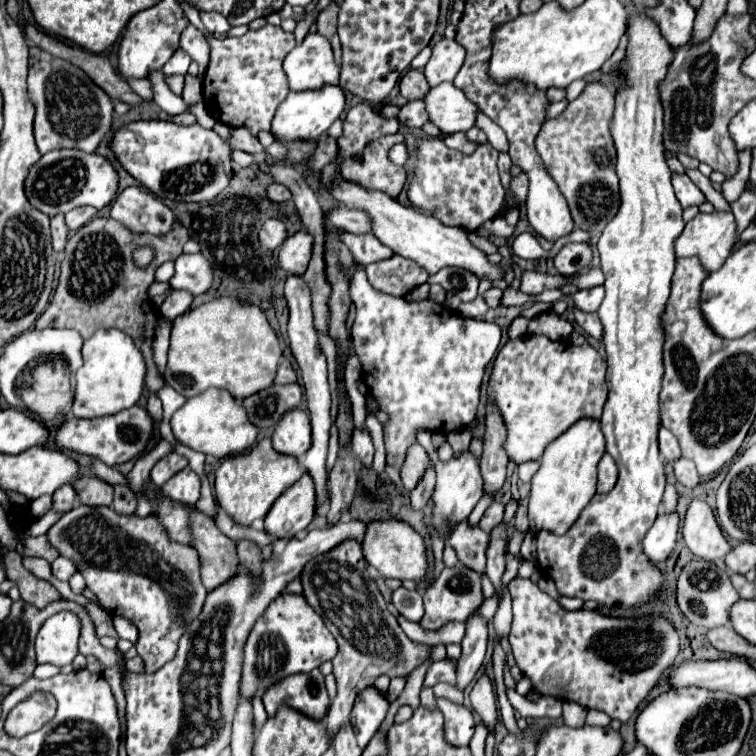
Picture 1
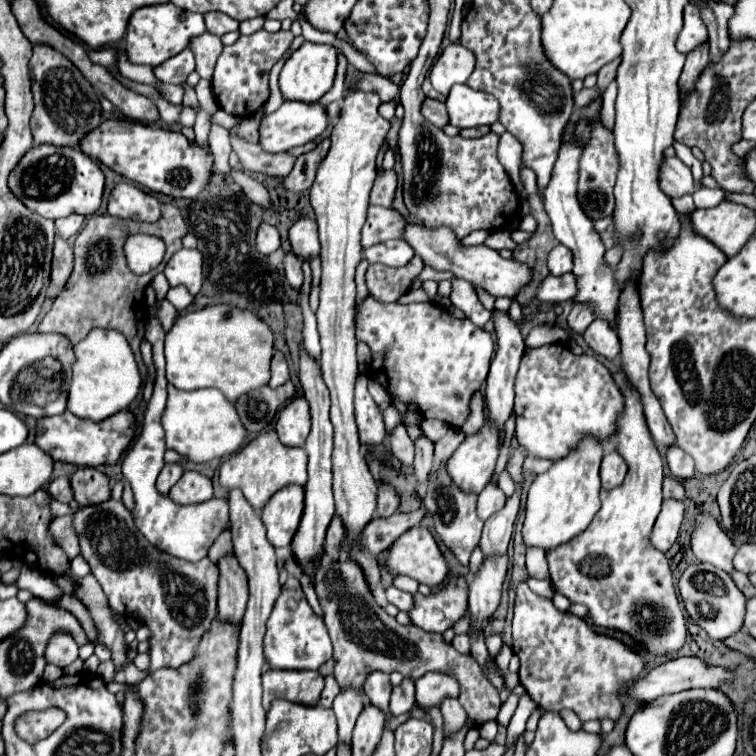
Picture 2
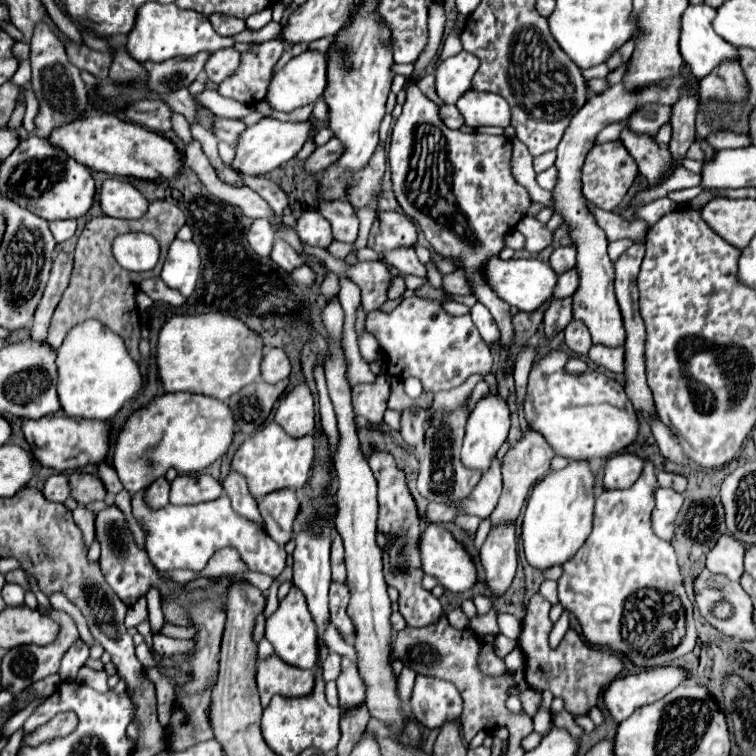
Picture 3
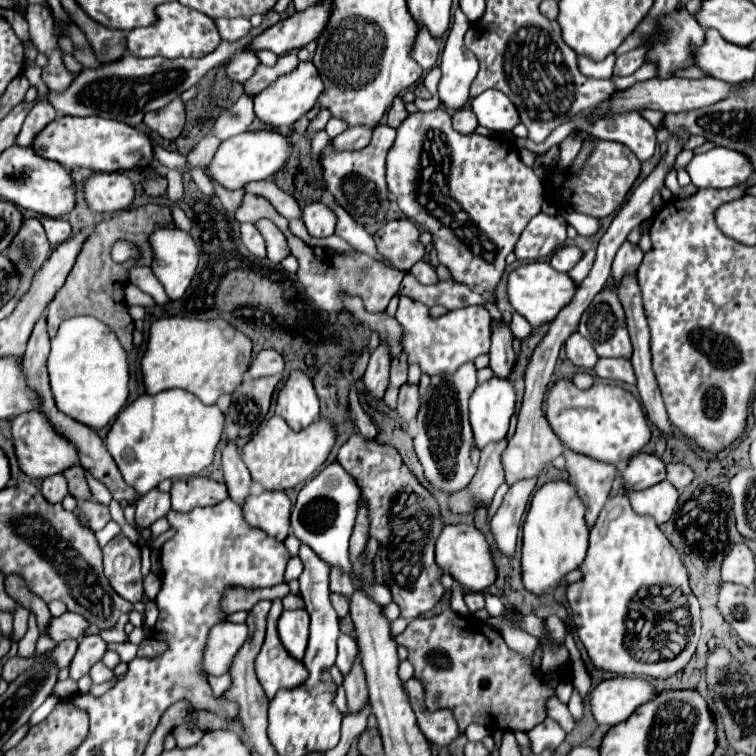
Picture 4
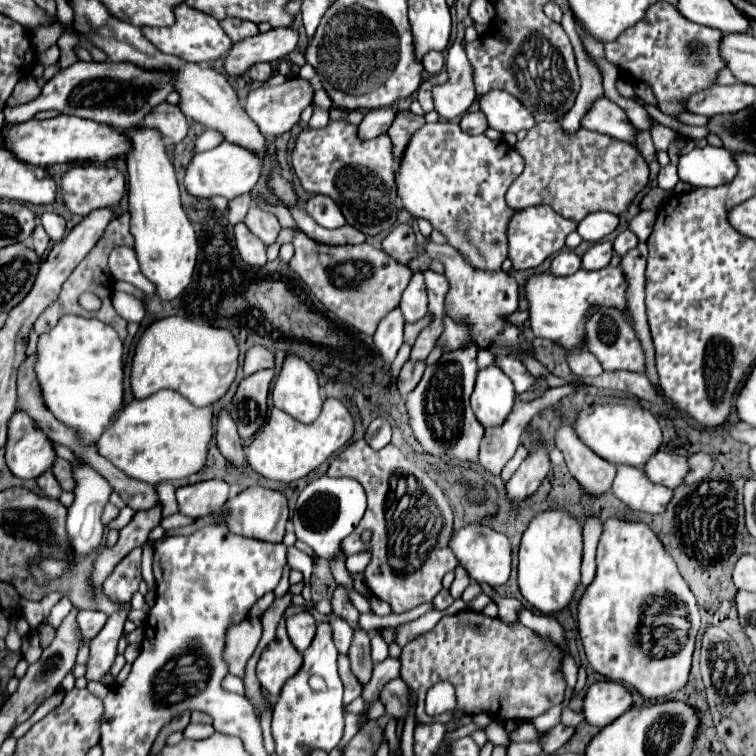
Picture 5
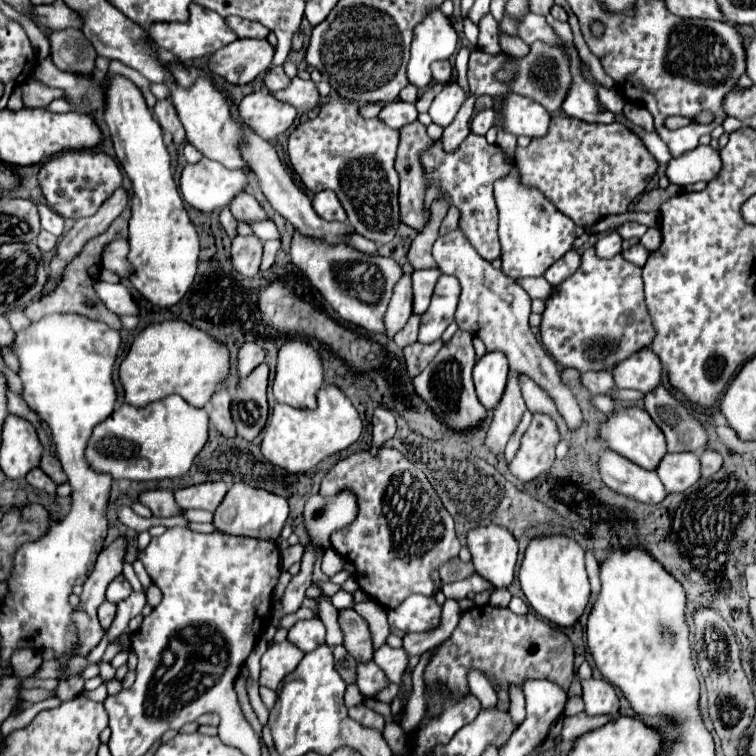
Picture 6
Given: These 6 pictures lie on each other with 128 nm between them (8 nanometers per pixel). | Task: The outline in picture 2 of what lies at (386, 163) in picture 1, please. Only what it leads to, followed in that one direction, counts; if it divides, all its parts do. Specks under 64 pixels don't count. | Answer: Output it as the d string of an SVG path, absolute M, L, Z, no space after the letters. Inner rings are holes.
M384 170L382 174L376 176L372 194L370 194L370 204L378 204L378 206L392 206L394 200L394 192L396 192L396 172L394 170Z

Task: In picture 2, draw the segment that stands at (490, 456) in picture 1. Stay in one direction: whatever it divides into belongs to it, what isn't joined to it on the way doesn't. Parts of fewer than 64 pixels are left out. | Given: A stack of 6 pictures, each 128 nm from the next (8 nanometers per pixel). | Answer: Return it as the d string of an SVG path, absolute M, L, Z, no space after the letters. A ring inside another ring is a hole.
M492 310L492 316L494 316L494 328L496 328L496 354L492 358L484 396L486 396L486 404L488 404L488 420L496 422L500 426L500 432L504 438L504 422L508 420L508 416L514 408L514 378L516 378L518 366L520 366L520 360L524 356L526 344L524 344L524 336L520 334L520 328L510 320L508 312Z

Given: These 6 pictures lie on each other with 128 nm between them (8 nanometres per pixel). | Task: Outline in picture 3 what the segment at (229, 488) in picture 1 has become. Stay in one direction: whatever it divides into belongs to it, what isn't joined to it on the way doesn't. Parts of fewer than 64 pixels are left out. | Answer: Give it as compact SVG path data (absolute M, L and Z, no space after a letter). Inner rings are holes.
M276 420L266 422L248 440L244 440L232 458L232 470L246 476L248 488L256 500L282 488L300 490L308 482L312 464L314 464L312 434L302 438L292 438L284 432L284 428L280 428L280 424L276 424Z

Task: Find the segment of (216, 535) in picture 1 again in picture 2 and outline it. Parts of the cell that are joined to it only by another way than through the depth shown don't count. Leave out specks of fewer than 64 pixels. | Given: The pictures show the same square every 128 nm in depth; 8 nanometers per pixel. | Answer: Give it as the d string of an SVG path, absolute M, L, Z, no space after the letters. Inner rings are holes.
M226 556L218 564L220 568L220 596L218 596L218 616L224 622L236 624L240 628L240 620L244 616L244 608L248 602L248 578L242 566L234 556Z

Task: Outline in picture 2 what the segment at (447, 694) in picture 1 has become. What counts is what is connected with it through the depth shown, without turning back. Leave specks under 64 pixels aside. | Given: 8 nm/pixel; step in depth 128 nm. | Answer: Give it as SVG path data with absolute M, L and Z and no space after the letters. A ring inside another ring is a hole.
M454 698L444 700L440 712L442 712L442 720L444 720L444 738L454 736L456 732L460 732L464 728L464 724L466 724L466 712L460 706L458 700L454 700Z

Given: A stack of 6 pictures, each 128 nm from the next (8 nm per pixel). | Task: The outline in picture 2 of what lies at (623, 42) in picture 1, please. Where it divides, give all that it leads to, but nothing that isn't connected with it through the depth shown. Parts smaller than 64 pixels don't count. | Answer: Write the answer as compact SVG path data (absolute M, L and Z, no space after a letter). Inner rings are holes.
M613 80L605 89L602 97L602 122L610 131L613 130L615 122L615 100L618 86L616 80Z

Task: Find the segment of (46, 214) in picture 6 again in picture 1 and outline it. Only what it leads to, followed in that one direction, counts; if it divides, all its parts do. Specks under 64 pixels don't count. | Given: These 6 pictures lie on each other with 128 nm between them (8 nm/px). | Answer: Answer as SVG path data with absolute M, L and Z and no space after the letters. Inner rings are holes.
M90 206L76 208L76 210L72 210L72 212L66 214L66 226L68 226L70 230L78 230L78 228L82 228L84 224L88 224L94 216L96 216L96 208L90 208Z

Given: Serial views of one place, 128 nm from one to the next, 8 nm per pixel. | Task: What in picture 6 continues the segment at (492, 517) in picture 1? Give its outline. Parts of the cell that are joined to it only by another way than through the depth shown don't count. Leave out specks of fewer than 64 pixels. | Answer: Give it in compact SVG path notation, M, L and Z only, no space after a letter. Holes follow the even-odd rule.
M510 372L504 396L500 400L500 406L496 406L494 410L494 418L488 428L486 446L492 448L494 452L502 452L506 442L510 440L510 434L518 426L524 410L526 410L526 404L520 392L520 374Z

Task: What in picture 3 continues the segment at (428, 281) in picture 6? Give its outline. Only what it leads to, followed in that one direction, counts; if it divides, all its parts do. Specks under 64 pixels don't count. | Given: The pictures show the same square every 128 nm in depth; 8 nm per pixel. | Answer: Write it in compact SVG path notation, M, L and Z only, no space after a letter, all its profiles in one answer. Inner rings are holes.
M410 296L404 298L390 314L374 310L366 318L366 330L376 336L380 348L384 350L390 376L416 376L422 380L422 386L432 392L442 388L456 388L464 384L472 374L486 376L492 368L490 348L472 324L470 314L450 316L434 300Z

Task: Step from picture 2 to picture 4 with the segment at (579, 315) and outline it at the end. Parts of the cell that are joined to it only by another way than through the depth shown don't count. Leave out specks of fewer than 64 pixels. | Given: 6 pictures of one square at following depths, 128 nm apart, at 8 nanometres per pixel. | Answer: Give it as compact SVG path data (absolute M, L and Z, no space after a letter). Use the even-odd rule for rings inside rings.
M574 332L574 334L566 340L564 348L566 348L566 358L568 358L576 368L580 368L580 370L592 370L592 368L596 366L598 356L596 356L592 344L588 344L588 340L586 340L584 336L580 336L578 332Z

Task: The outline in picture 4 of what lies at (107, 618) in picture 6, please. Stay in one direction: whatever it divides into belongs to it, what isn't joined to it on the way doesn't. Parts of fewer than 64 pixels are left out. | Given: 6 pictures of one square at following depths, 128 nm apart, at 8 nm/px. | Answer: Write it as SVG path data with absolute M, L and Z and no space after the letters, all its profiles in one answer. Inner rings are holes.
M66 612L60 618L52 618L50 626L48 626L48 634L56 640L80 640L84 636L84 632L88 630L88 620L76 612Z

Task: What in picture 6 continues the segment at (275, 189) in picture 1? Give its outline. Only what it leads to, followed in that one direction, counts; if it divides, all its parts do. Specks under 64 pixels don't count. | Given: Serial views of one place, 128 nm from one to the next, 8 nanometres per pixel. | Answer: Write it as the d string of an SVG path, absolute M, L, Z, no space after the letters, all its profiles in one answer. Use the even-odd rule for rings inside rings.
M394 100L392 104L384 104L380 118L390 126L390 128L402 128L410 122L414 122L418 118L418 110L414 104L402 102L402 100Z

